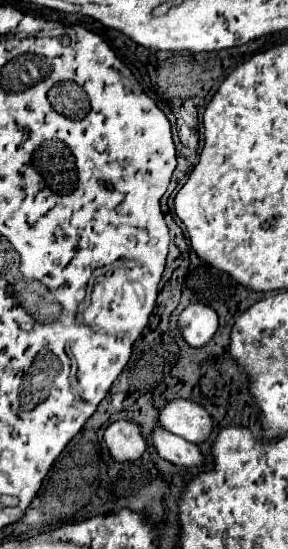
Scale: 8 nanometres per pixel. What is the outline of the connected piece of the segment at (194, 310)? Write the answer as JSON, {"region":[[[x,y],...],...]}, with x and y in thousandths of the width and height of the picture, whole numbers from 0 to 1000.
{"region":[[[656,554],[615,579],[615,597],[628,605],[628,616],[670,630],[698,634],[712,630],[740,608],[760,597],[753,568],[712,554]]]}

